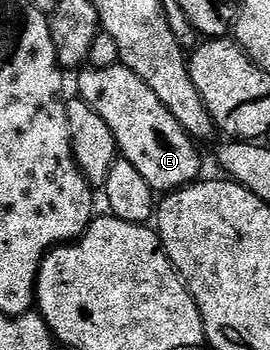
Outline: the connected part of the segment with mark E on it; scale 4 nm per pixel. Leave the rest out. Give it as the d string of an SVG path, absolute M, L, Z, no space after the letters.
M121 64L109 68L87 68L79 76L78 97L89 104L93 112L105 120L105 124L109 124L109 132L113 132L115 137L116 151L129 160L137 172L141 172L141 177L151 185L152 190L182 190L200 181L199 169L203 162L195 147L198 146L196 139L190 138L185 128L177 124L173 112L169 112L169 108L157 100L156 94L151 91L149 84L145 84L145 80L141 80L141 76Z

